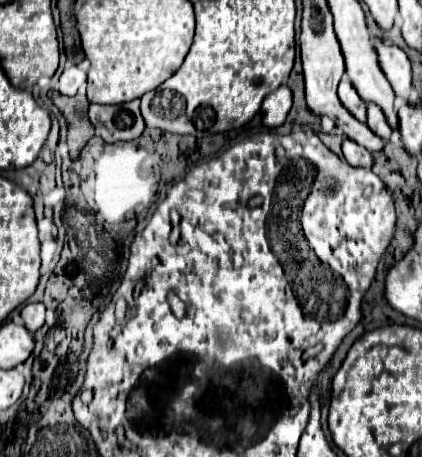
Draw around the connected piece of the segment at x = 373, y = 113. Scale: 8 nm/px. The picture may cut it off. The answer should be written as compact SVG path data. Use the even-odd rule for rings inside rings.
M368 102L368 122L366 122L366 124L368 124L368 128L370 128L374 134L378 134L382 140L388 140L390 134L392 134L392 128L390 128L390 124L388 124L388 120L386 120L382 108L376 106L374 102Z

